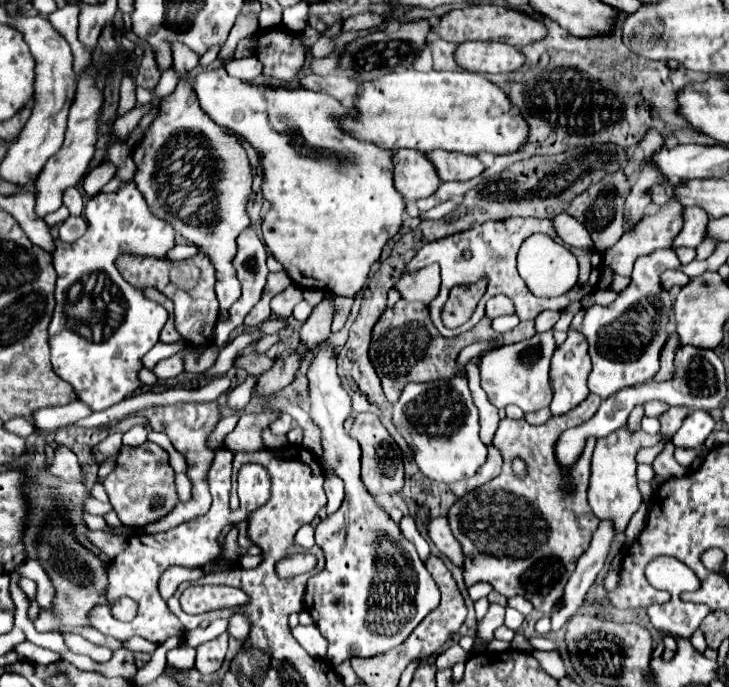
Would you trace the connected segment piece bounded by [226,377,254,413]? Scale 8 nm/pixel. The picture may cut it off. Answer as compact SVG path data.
M247 377L246 381L240 387L234 387L232 391L228 391L228 407L234 409L236 413L242 413L252 397L252 387L254 387L254 379Z

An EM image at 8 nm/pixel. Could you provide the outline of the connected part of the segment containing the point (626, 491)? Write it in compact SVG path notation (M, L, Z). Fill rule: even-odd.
M626 425L622 429L616 429L614 433L596 439L594 455L592 455L592 473L590 473L590 489L588 489L588 501L596 517L600 519L612 519L616 531L624 531L632 515L638 511L642 503L642 495L636 485L636 451L640 447L648 447L658 443L660 437L648 435L642 429L630 431Z

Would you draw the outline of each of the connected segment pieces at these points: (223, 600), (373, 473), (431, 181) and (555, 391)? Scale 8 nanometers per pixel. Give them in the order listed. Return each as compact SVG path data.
M191 585L181 595L181 608L186 613L208 613L248 605L250 597L242 589L228 585Z
M358 413L354 417L350 437L354 437L362 447L362 481L368 493L380 495L380 493L398 493L404 485L404 467L402 467L402 451L390 437L390 433L384 429L380 419L372 413Z
M398 149L394 155L394 185L406 199L422 199L436 193L440 177L428 161L426 153L418 149Z
M568 331L568 339L554 351L550 361L552 415L564 415L588 397L586 379L590 375L588 343L580 331Z

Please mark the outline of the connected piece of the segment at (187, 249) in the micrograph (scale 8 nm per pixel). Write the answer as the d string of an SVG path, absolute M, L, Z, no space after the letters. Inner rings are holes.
M186 243L186 245L174 245L174 249L168 253L168 259L170 261L180 261L180 259L194 257L198 253L200 253L200 249L196 249L196 245L190 245L190 243Z

